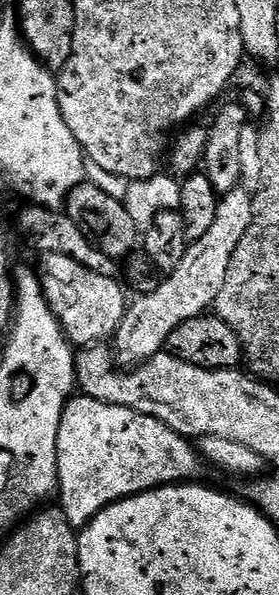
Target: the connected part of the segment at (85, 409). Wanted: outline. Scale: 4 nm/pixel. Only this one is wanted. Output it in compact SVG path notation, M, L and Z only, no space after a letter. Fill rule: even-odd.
M85 395L71 396L62 412L56 439L56 493L62 496L62 513L74 530L81 531L101 509L112 503L159 486L193 482L204 461L199 450L190 445L193 444L187 438L169 429L157 417Z

